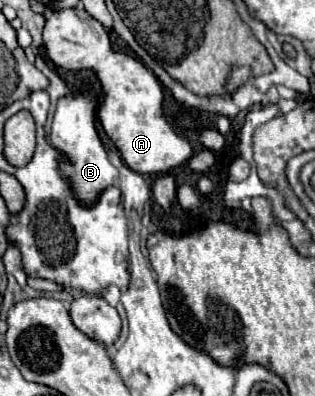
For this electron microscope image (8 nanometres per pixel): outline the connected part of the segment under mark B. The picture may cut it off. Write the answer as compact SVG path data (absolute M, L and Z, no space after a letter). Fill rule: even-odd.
M87 91L79 95L67 95L59 99L57 111L53 117L53 129L51 129L51 145L61 151L61 161L59 161L59 171L71 185L73 197L83 205L83 207L93 207L101 193L109 189L117 177L119 171L113 167L113 163L107 159L107 153L101 145L101 139L95 129L95 105L97 105L97 95Z

